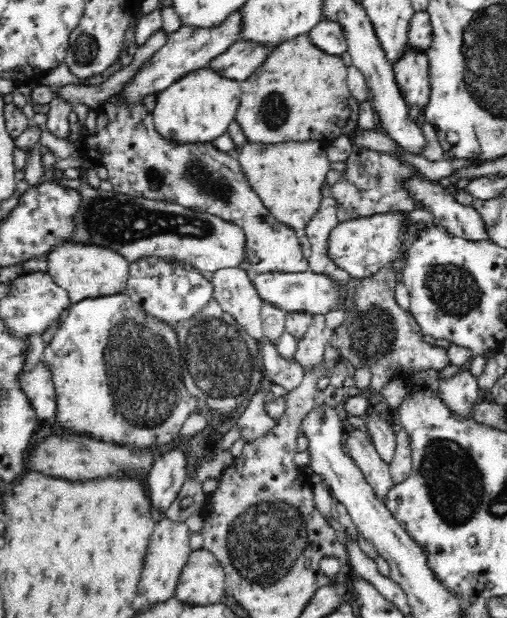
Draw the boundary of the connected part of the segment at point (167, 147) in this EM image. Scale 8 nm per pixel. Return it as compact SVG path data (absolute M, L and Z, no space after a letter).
M149 92L143 97L128 103L123 96L109 96L94 109L97 113L96 130L84 138L78 148L78 154L85 163L92 166L104 166L113 185L113 190L128 196L144 197L167 203L176 203L187 209L218 215L224 220L232 221L244 229L247 240L246 258L241 268L250 276L264 274L268 271L304 272L309 270L309 262L302 254L299 232L288 224L280 222L272 214L262 199L254 192L245 172L240 166L235 154L222 151L213 140L180 142L174 138L165 137L156 129L153 110L156 106L158 92Z

